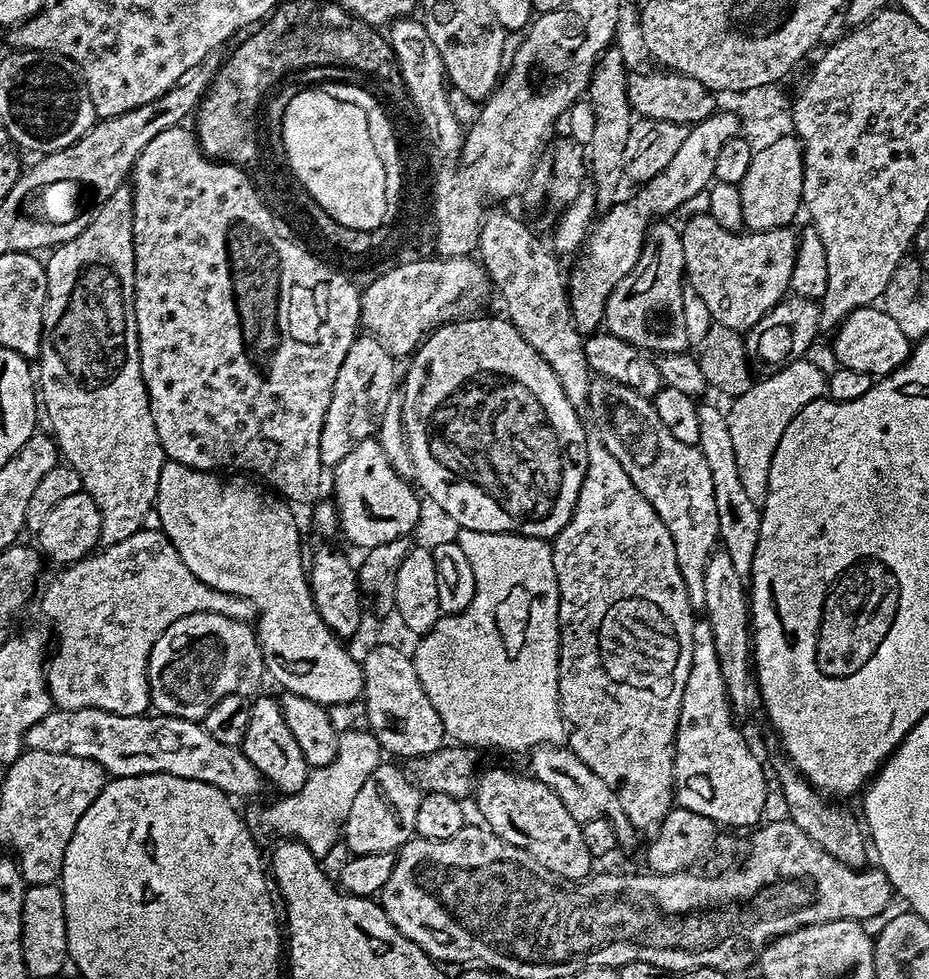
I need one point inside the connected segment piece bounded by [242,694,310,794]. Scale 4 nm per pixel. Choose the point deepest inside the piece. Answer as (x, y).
(268, 743)

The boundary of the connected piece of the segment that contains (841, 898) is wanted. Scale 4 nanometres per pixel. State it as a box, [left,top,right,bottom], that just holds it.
[751,818,894,924]

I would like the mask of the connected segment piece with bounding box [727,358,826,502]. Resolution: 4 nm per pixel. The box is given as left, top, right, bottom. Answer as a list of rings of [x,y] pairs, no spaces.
[[[811,359],[793,360],[791,364],[786,364],[775,369],[773,376],[768,376],[765,380],[757,379],[746,394],[735,397],[731,401],[732,412],[727,413],[728,425],[730,426],[730,442],[734,442],[734,462],[738,464],[738,478],[742,478],[742,487],[746,489],[746,495],[751,500],[762,502],[768,493],[768,483],[770,482],[770,462],[774,458],[774,450],[786,434],[786,426],[790,426],[792,419],[797,416],[806,405],[813,404],[815,400],[821,399],[826,392],[826,372],[818,365],[811,364]]]

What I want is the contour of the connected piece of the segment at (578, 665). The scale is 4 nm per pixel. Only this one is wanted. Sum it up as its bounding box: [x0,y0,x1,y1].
[551,438,694,830]

